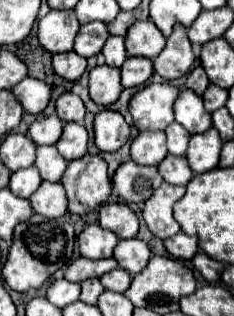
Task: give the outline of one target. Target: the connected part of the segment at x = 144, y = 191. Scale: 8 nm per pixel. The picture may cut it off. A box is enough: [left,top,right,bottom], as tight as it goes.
[112,160,162,204]

